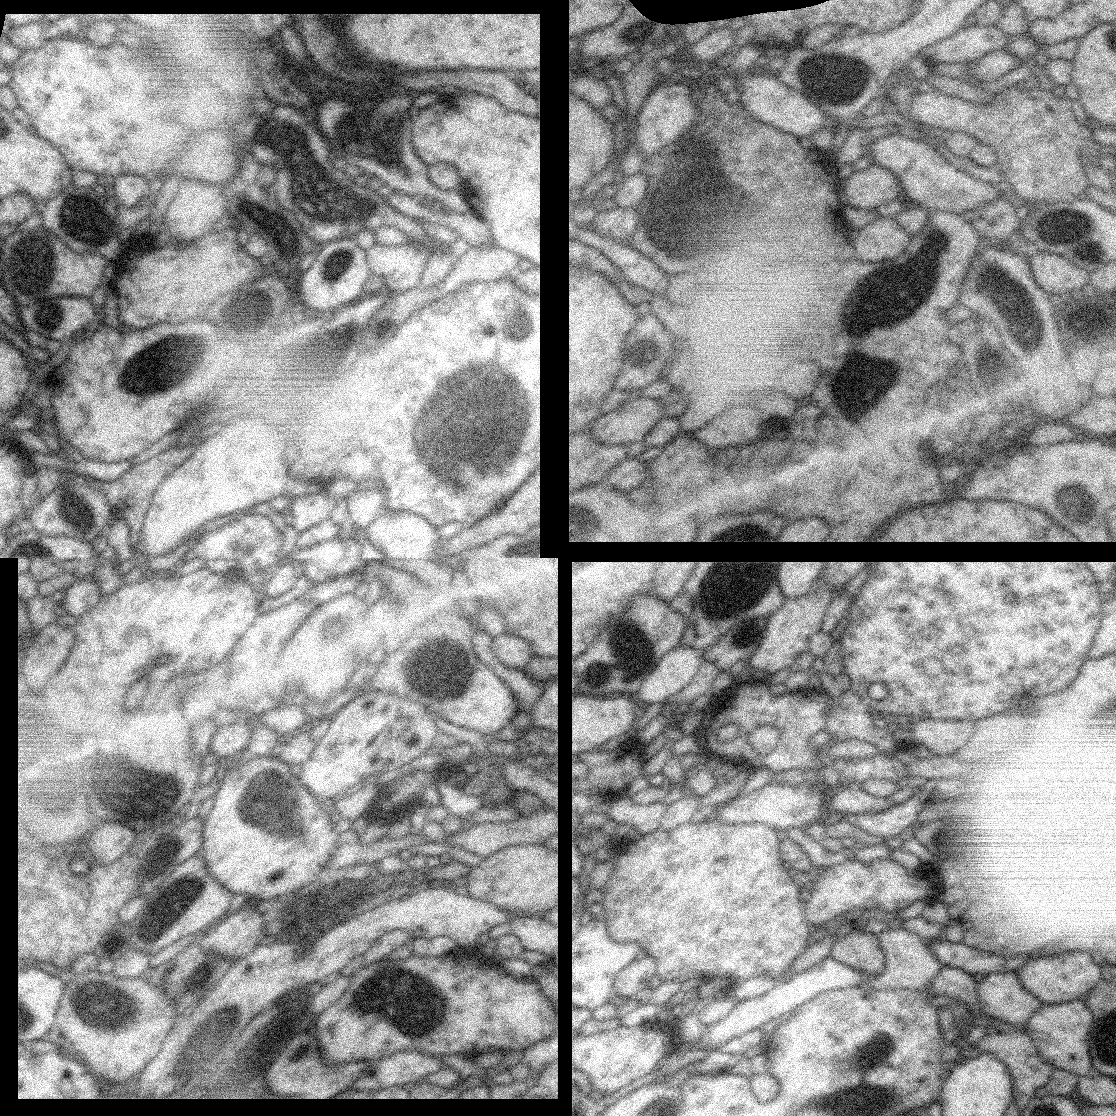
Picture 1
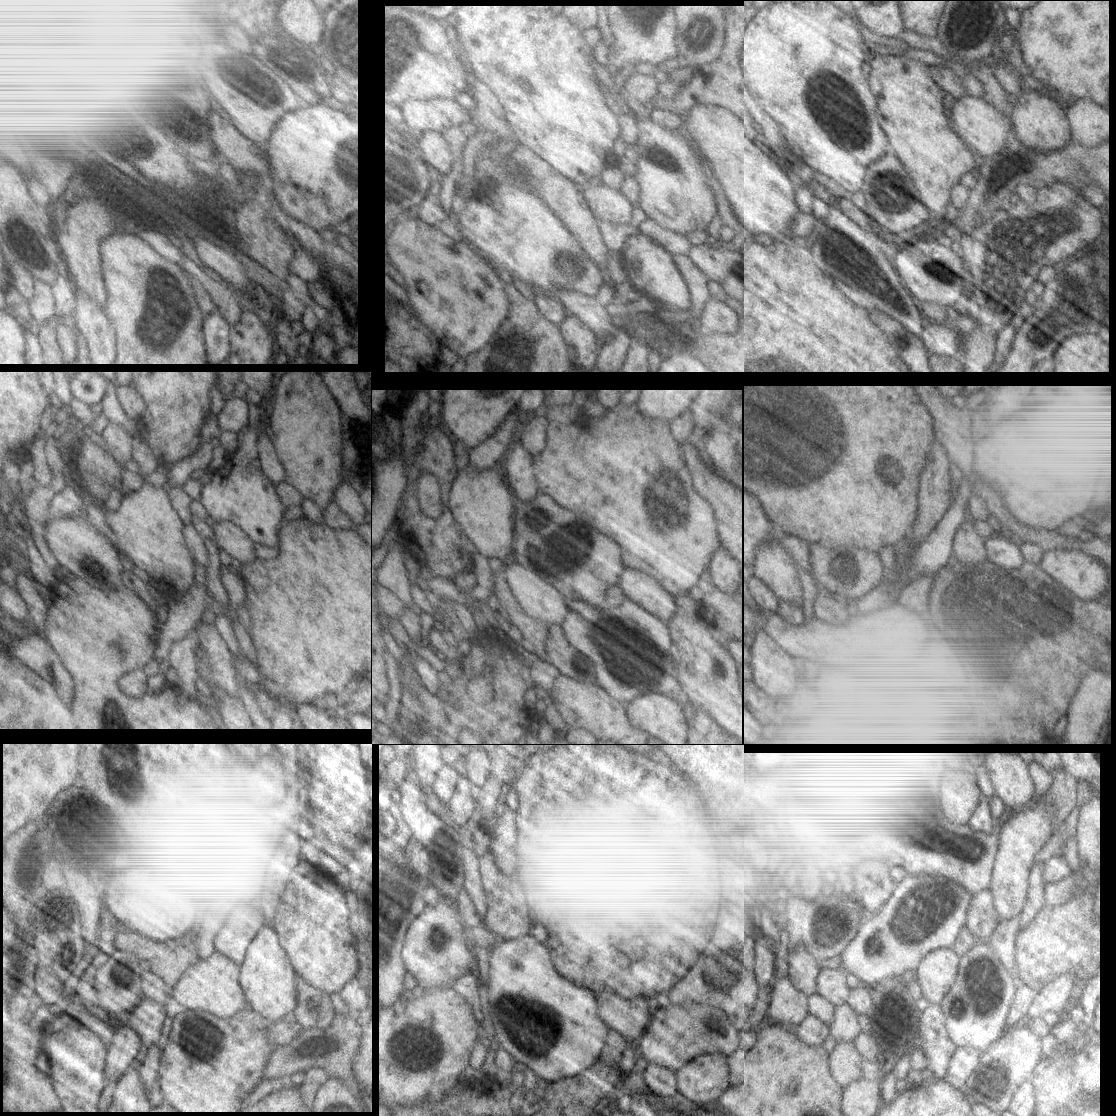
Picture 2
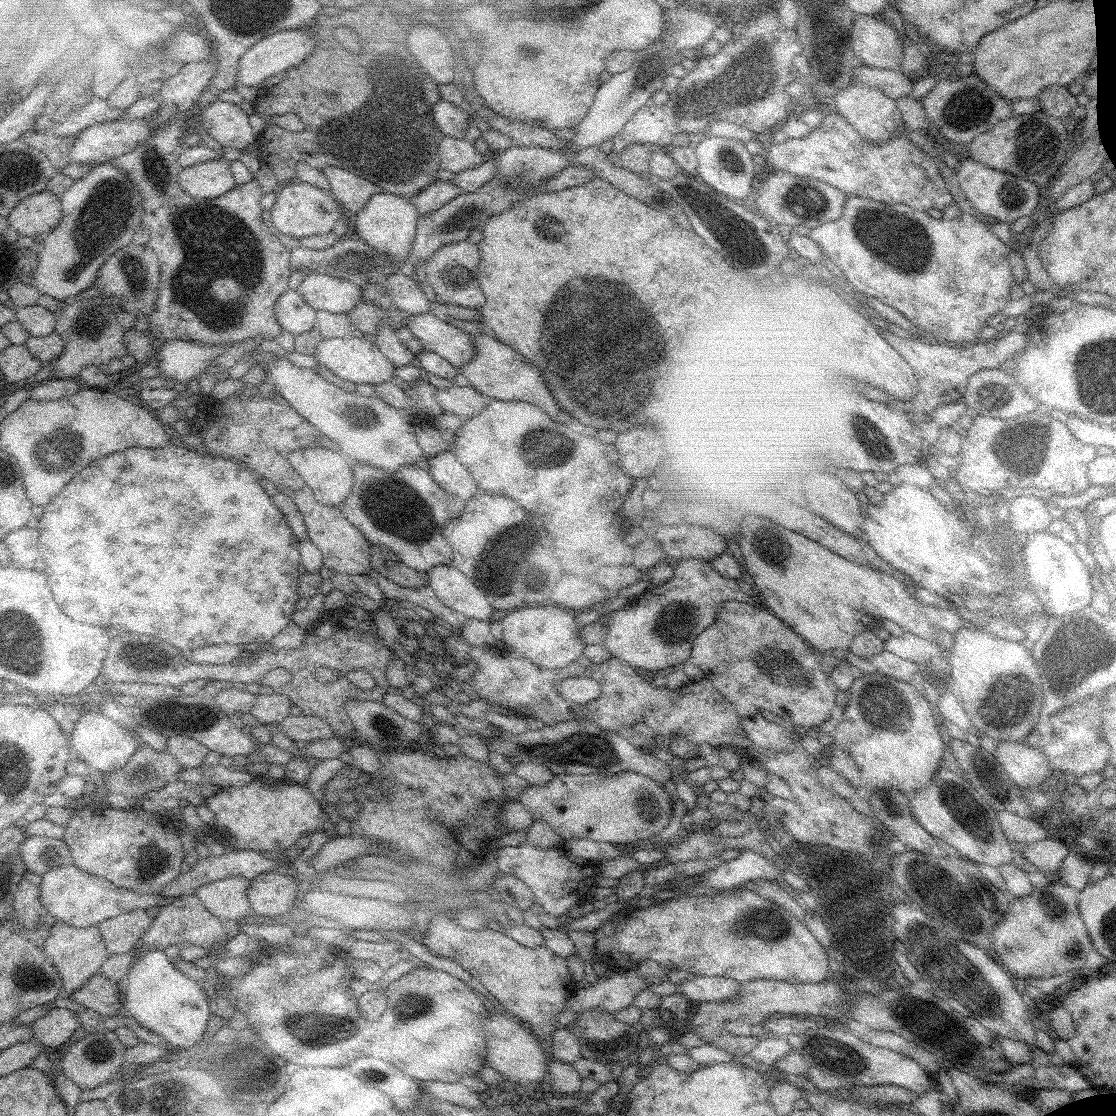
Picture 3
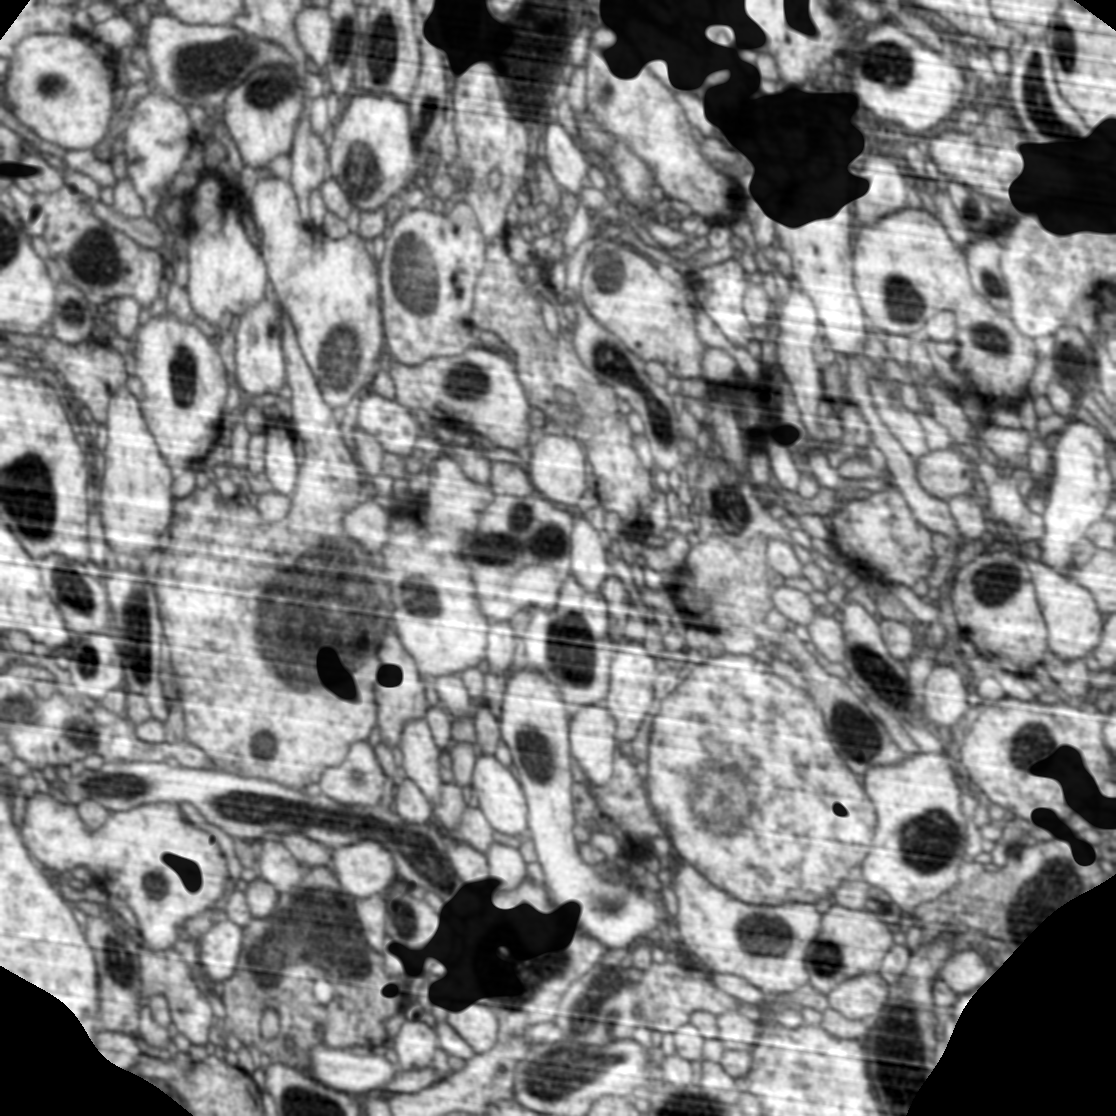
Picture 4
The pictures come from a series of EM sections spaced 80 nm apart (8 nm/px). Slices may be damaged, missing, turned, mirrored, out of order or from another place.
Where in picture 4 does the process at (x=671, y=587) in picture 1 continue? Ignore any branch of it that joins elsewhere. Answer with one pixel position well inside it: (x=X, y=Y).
(x=501, y=651)

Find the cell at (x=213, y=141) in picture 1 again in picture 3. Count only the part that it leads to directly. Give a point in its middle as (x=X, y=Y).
(x=874, y=43)

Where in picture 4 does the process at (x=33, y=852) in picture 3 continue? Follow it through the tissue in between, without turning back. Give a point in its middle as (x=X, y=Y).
(x=1072, y=679)

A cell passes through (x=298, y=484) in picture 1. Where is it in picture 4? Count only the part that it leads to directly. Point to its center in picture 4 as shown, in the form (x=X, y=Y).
(x=136, y=498)

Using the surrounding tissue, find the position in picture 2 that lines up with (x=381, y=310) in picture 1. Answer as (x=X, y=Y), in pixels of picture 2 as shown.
(x=901, y=319)

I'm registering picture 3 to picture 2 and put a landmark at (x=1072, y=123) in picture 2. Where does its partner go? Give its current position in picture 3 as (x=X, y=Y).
(x=864, y=12)

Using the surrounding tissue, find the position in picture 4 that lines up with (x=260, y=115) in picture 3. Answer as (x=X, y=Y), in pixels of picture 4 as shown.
(x=386, y=1032)

